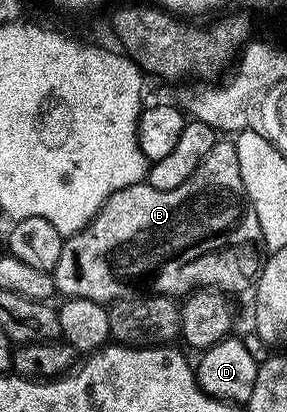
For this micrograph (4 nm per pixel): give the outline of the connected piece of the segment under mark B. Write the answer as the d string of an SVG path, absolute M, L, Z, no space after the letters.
M218 139L210 147L210 155L202 159L198 171L182 187L174 187L174 191L158 191L141 183L110 195L91 223L65 240L54 270L57 290L68 297L85 297L101 303L147 293L183 299L193 289L205 287L251 290L262 268L262 256L256 250L256 244L259 246L262 241L260 227L242 181L235 140L226 140Z

